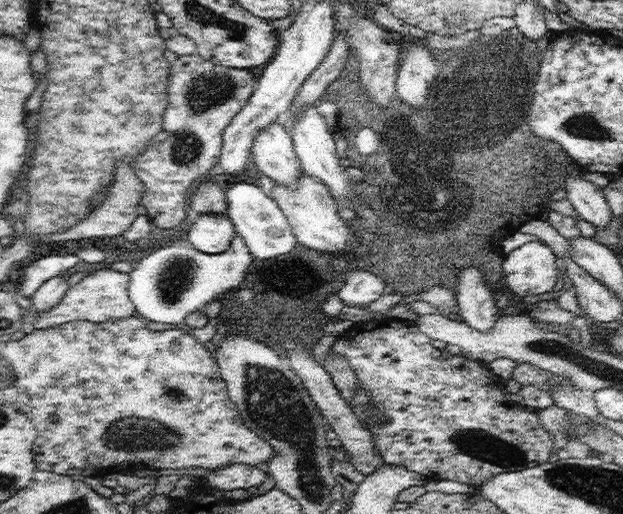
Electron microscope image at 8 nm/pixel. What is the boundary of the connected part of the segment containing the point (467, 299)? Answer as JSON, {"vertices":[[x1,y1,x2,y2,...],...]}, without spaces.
{"vertices":[[476,267,463,269,458,277,458,291,454,295,456,313,470,327,488,331,496,325,501,316,501,303,494,300,494,295,485,280,482,271]]}

